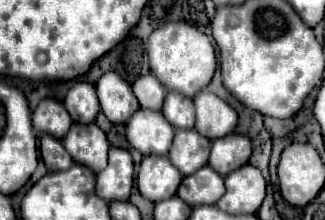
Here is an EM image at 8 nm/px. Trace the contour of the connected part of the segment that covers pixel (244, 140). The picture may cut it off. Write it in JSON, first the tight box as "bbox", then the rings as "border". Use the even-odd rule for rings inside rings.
{"bbox":[209,135,251,175],"border":[[[225,135],[213,141],[209,167],[219,171],[219,175],[229,175],[231,171],[243,167],[251,157],[251,139],[245,135]]]}

